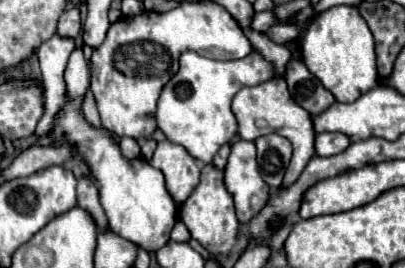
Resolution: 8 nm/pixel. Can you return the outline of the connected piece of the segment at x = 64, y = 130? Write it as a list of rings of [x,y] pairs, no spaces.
[[[77,48],[69,64],[65,68],[65,96],[67,102],[55,116],[55,124],[51,132],[45,136],[39,136],[35,144],[39,146],[59,146],[59,144],[69,144],[75,154],[83,158],[83,162],[89,168],[91,178],[95,184],[99,184],[99,202],[109,218],[109,228],[125,238],[135,242],[147,252],[157,252],[163,244],[167,244],[169,234],[173,224],[177,222],[177,204],[169,196],[165,188],[163,174],[153,168],[147,160],[143,158],[125,158],[121,154],[119,144],[115,142],[115,136],[107,128],[93,128],[83,114],[83,98],[89,86],[89,64],[83,56],[83,50]]]

